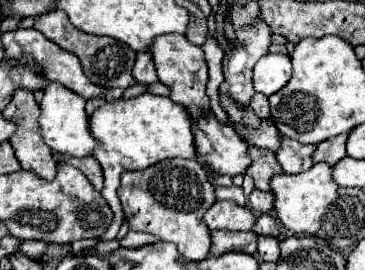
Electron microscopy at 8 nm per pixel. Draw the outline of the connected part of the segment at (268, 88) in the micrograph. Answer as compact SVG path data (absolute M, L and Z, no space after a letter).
M267 54L253 66L253 88L265 96L281 90L291 78L291 60L287 54Z

